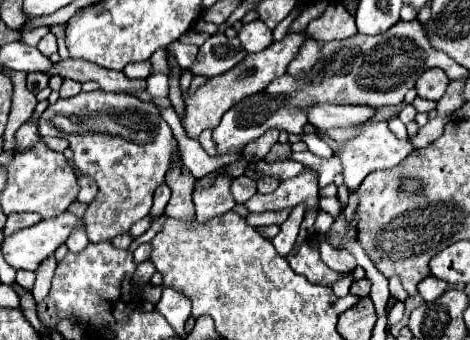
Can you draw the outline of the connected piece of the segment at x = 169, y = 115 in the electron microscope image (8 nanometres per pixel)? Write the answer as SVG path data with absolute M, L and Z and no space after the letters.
M164 108L164 110L160 110L160 112L162 112L162 118L170 124L172 132L174 132L174 138L176 138L176 142L178 142L178 148L180 148L184 166L192 172L194 178L202 178L204 174L214 172L218 166L233 163L242 157L241 154L208 156L196 140L192 140L192 138L186 136L186 130L184 130L178 114L174 112L174 108Z

